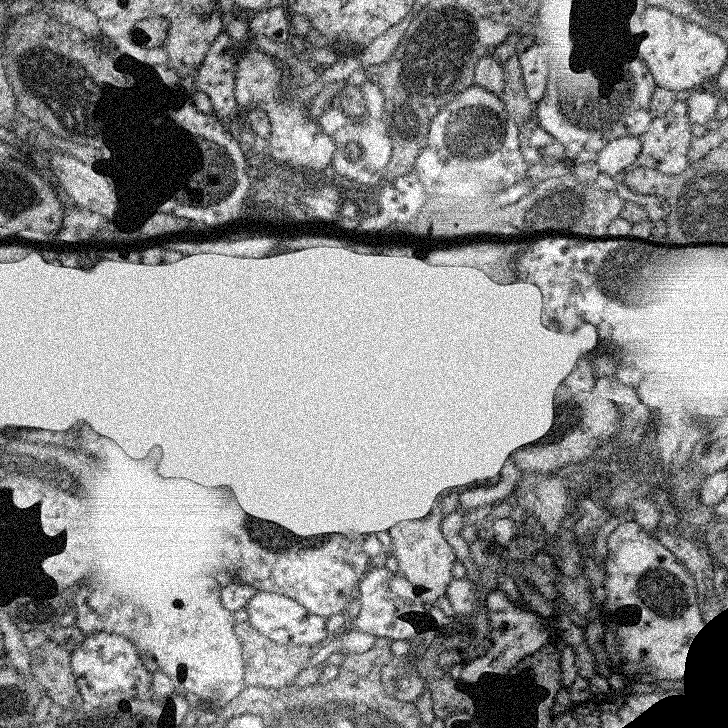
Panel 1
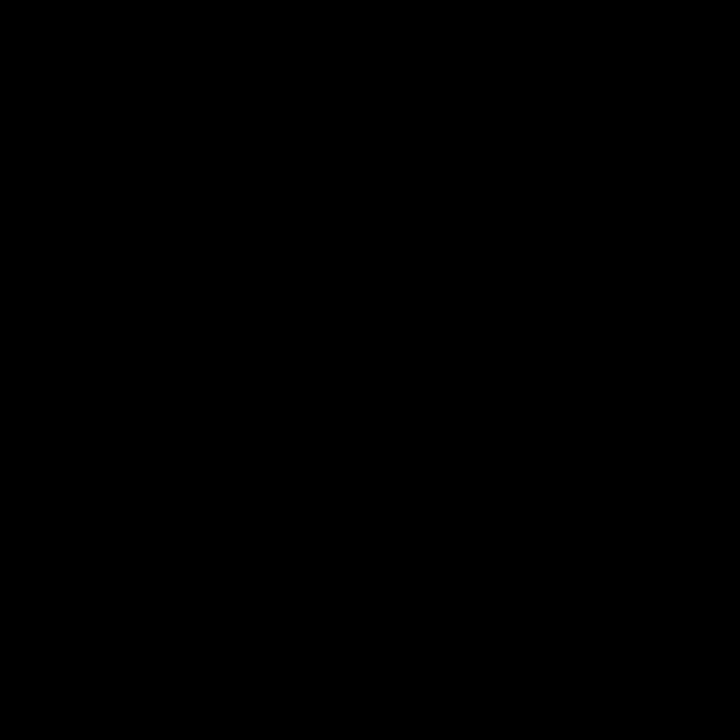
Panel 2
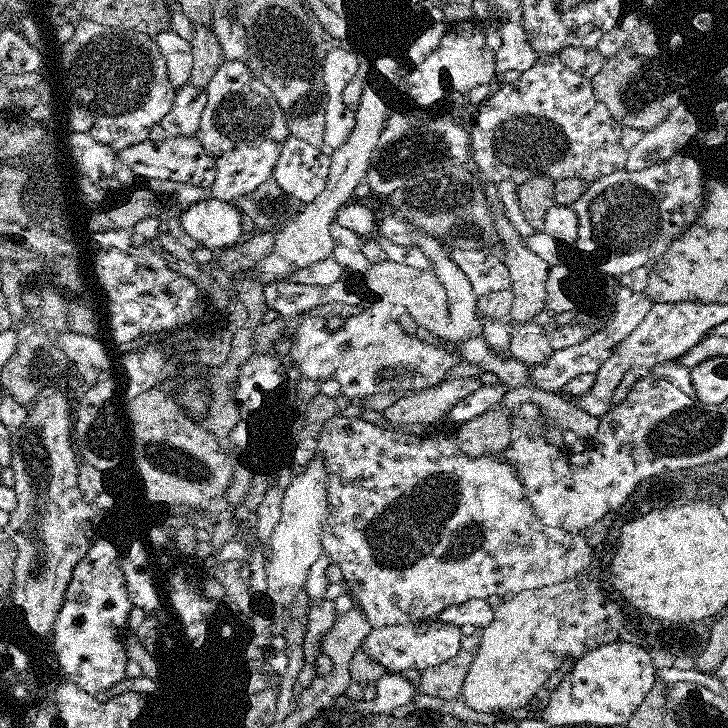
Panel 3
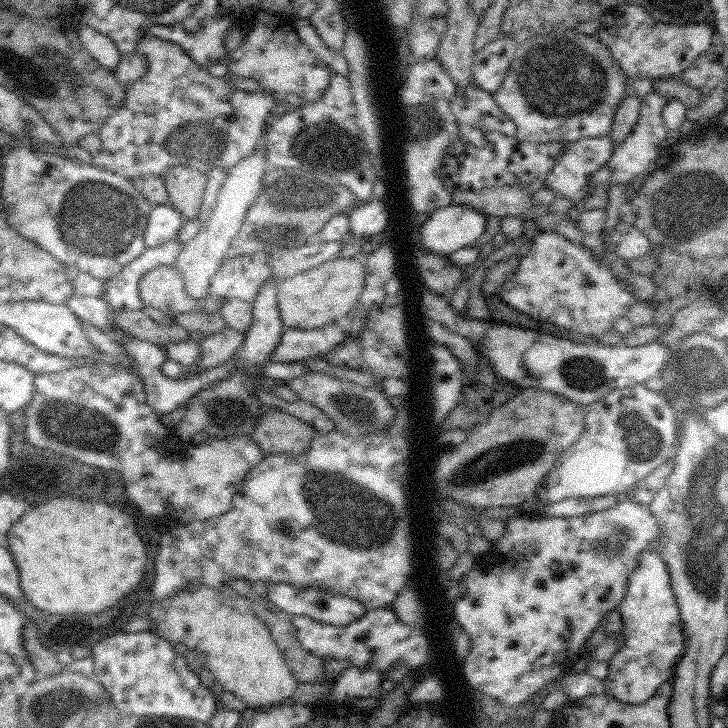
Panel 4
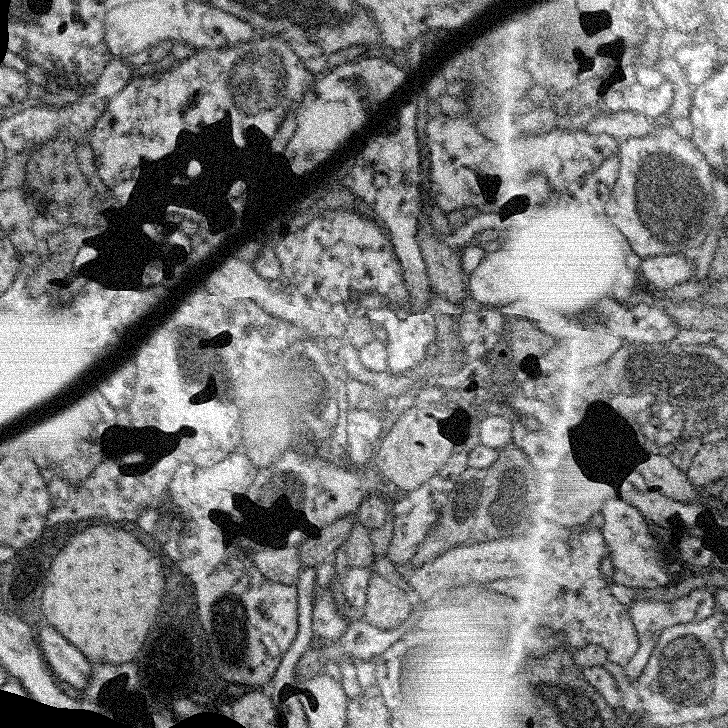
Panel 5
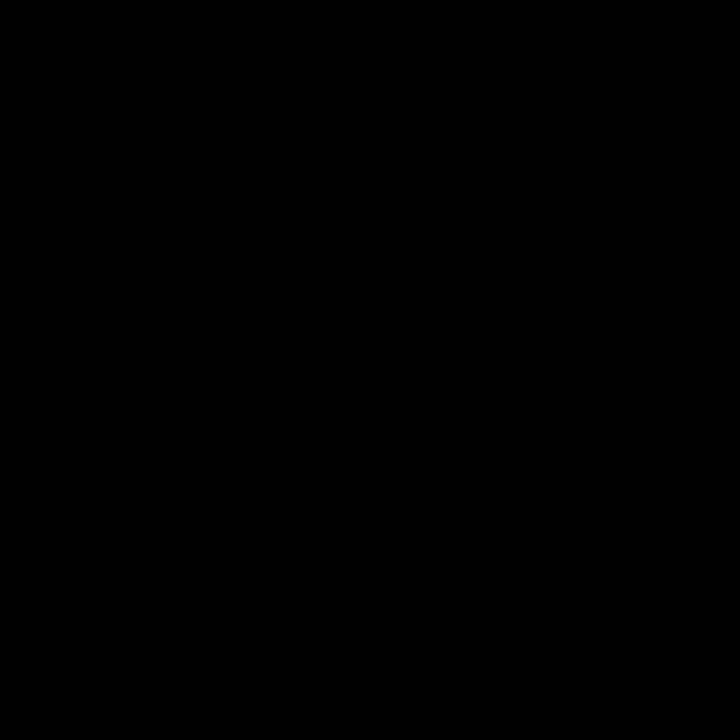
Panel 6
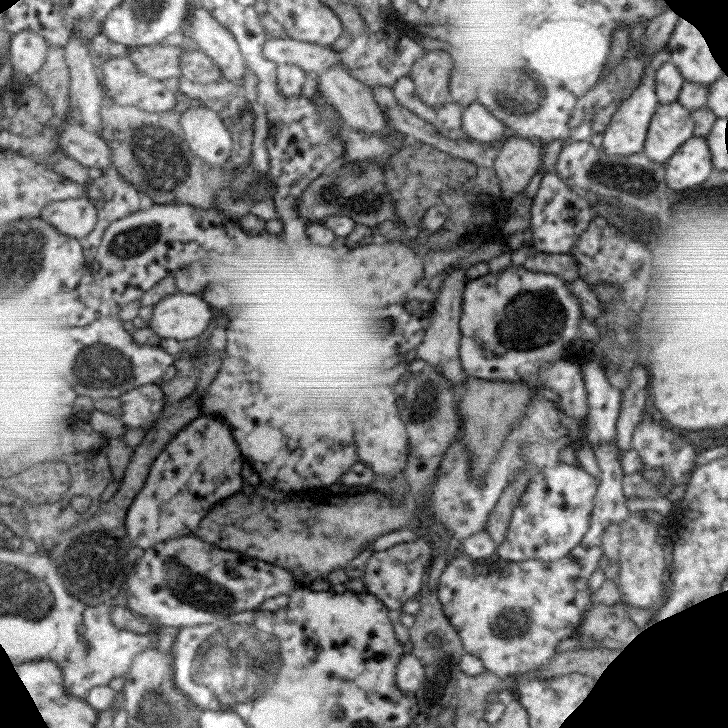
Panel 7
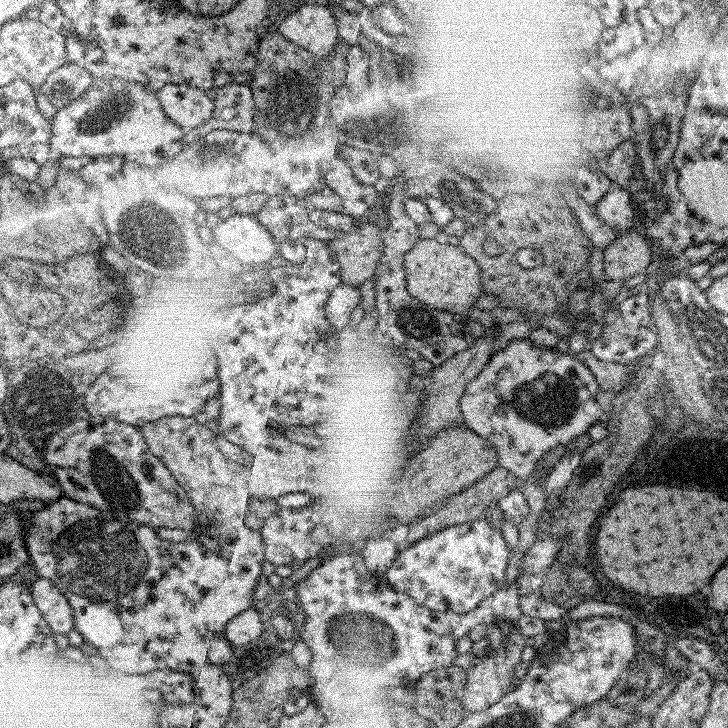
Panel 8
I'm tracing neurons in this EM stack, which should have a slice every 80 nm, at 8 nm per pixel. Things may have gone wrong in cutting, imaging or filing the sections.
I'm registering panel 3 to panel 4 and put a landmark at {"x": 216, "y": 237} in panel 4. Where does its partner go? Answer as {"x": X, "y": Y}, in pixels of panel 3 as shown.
{"x": 513, "y": 238}

